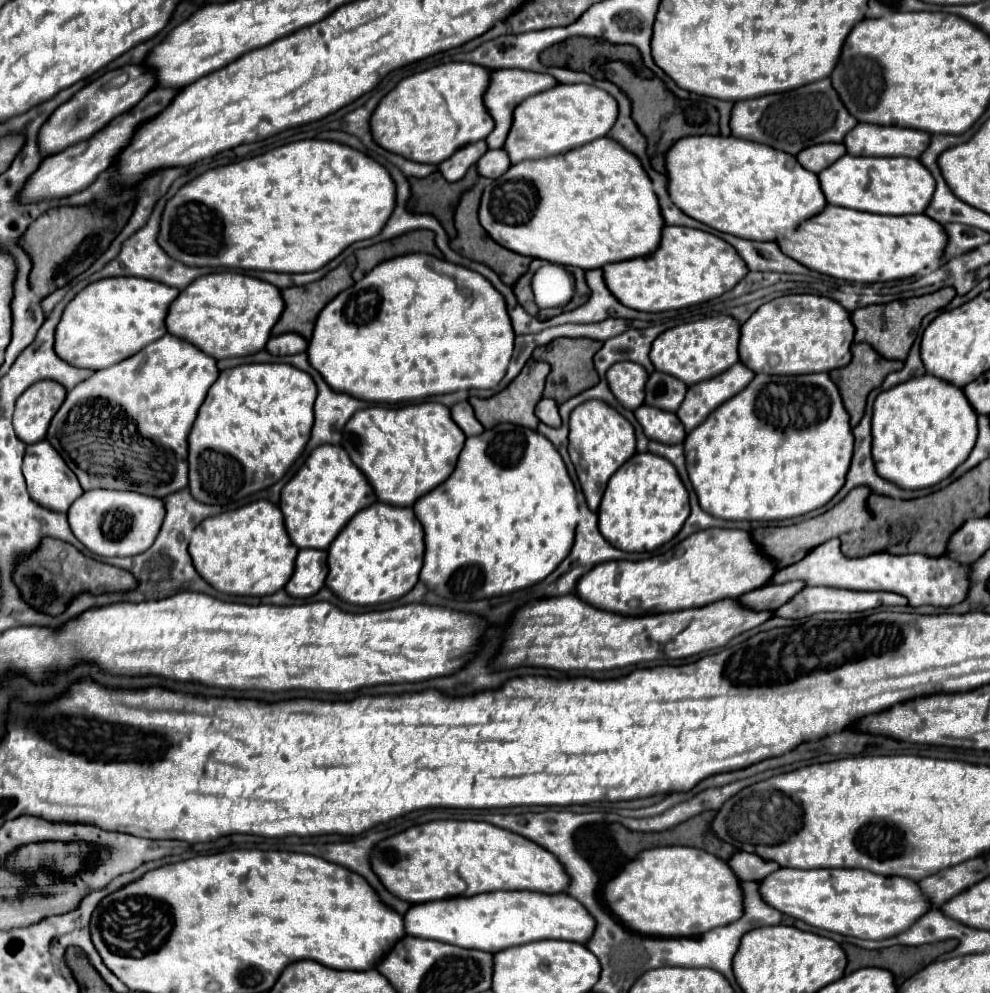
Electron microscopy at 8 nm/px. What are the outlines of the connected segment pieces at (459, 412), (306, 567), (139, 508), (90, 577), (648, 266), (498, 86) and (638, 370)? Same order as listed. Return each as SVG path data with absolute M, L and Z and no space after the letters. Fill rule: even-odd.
M465 400L463 402L457 402L451 408L451 418L463 430L465 436L475 436L475 434L481 434L483 432L483 426L477 422L471 404L465 402Z
M299 550L293 576L285 584L285 592L293 598L309 598L323 588L325 576L327 576L327 552Z
M125 490L83 492L67 510L67 520L75 538L97 556L137 556L157 538L165 516L163 500Z
M43 538L39 550L33 556L19 562L13 574L13 580L19 586L27 604L51 616L57 616L59 612L63 612L69 600L73 598L73 594L75 596L81 592L101 594L101 592L119 592L119 590L125 592L135 588L135 578L129 572L97 562L93 558L87 558L75 546L55 538Z
M665 226L661 244L653 254L603 266L605 282L613 296L621 304L643 312L679 310L707 302L735 288L747 272L745 260L737 256L729 242L711 232L683 226Z
M493 70L491 84L489 84L489 90L485 94L485 106L495 120L495 130L485 138L489 148L503 148L505 138L511 130L515 106L519 106L525 98L529 98L533 94L539 94L539 92L553 88L555 84L559 84L559 82L551 74L539 74L539 72L527 72L527 70Z
M619 362L613 364L607 374L605 380L613 392L613 396L617 398L617 402L627 408L627 410L635 410L643 404L643 388L647 382L647 372L643 366L633 364L633 362Z

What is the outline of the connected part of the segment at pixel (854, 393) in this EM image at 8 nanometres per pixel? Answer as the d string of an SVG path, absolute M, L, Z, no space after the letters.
M853 344L851 354L851 362L843 368L831 370L829 376L841 392L845 410L851 416L851 426L857 426L865 410L867 394L881 386L889 372L901 370L903 362L881 358L869 344Z

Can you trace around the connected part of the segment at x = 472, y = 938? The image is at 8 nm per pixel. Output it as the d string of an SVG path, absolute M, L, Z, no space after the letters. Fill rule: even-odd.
M489 892L473 898L415 904L405 914L405 930L411 936L497 954L511 946L547 938L583 944L593 936L593 918L589 918L589 912L585 912L581 902L567 894L547 896L539 892Z

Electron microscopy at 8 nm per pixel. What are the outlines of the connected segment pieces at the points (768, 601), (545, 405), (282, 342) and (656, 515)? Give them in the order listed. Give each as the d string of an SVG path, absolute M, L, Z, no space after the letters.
M787 582L787 584L781 584L781 586L761 586L757 590L751 590L743 596L739 596L737 600L741 602L743 608L757 610L757 612L761 612L761 610L773 612L779 606L783 606L801 588L803 588L801 582Z
M543 398L539 404L537 404L537 410L535 410L539 422L551 426L551 428L559 428L561 426L561 418L559 418L559 412L557 412L557 402L553 400L547 400Z
M281 334L281 336L275 336L267 342L267 350L275 356L285 356L285 354L299 354L299 352L305 352L307 350L307 342L303 336L299 334Z
M645 452L633 454L609 480L599 506L599 530L625 552L651 552L669 542L689 516L689 496L669 460Z

